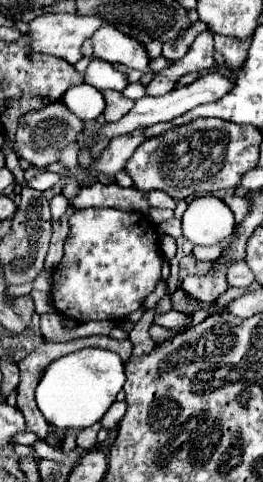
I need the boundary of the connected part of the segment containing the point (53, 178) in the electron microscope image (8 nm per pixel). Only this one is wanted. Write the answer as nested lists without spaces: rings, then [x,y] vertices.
[[[45,171],[45,173],[37,173],[33,179],[27,181],[29,187],[37,189],[37,191],[47,191],[47,189],[53,189],[57,183],[59,183],[59,175],[57,173],[51,173],[51,171]]]

